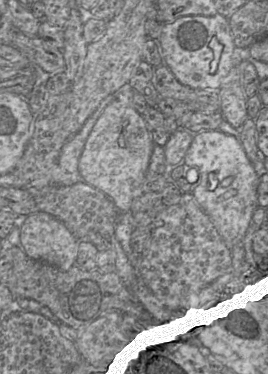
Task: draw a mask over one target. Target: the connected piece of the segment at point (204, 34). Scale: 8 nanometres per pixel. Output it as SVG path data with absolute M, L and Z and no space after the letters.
M184 16L165 23L158 39L164 64L183 85L194 90L220 90L231 68L238 63L238 49L229 17Z

